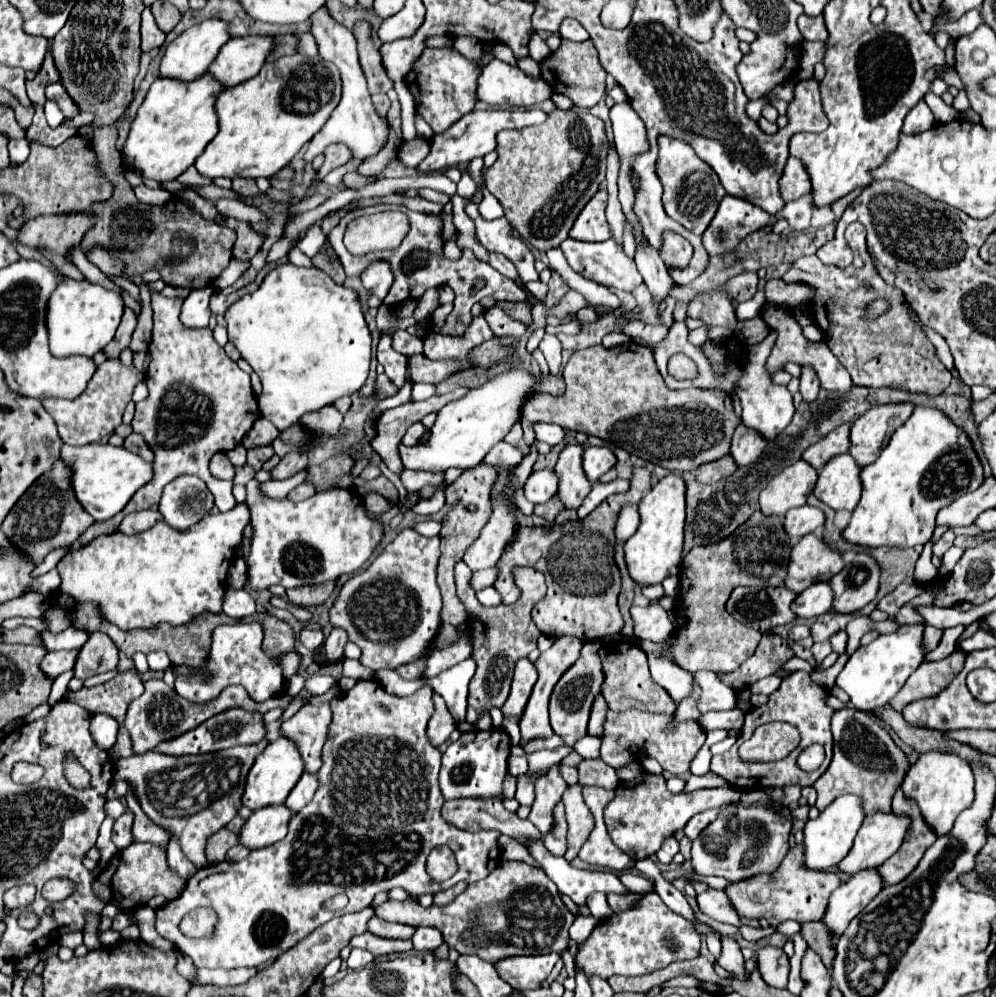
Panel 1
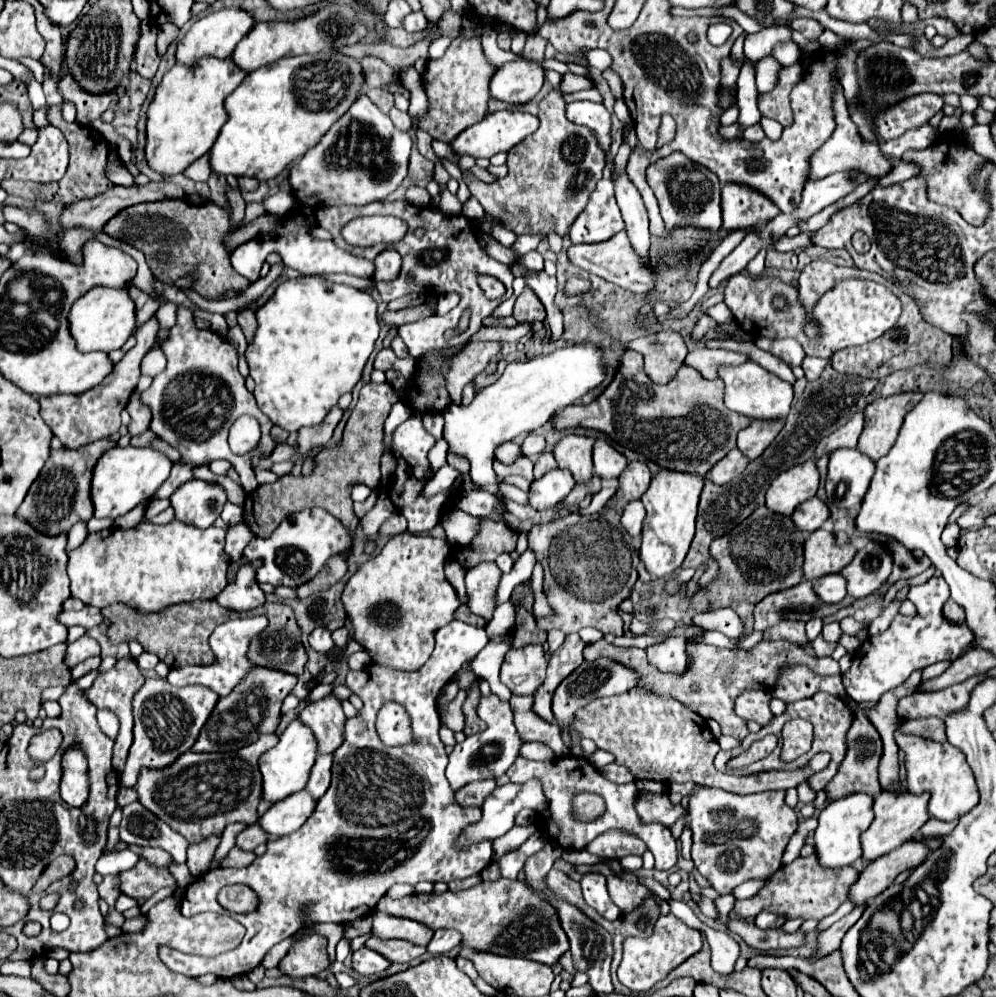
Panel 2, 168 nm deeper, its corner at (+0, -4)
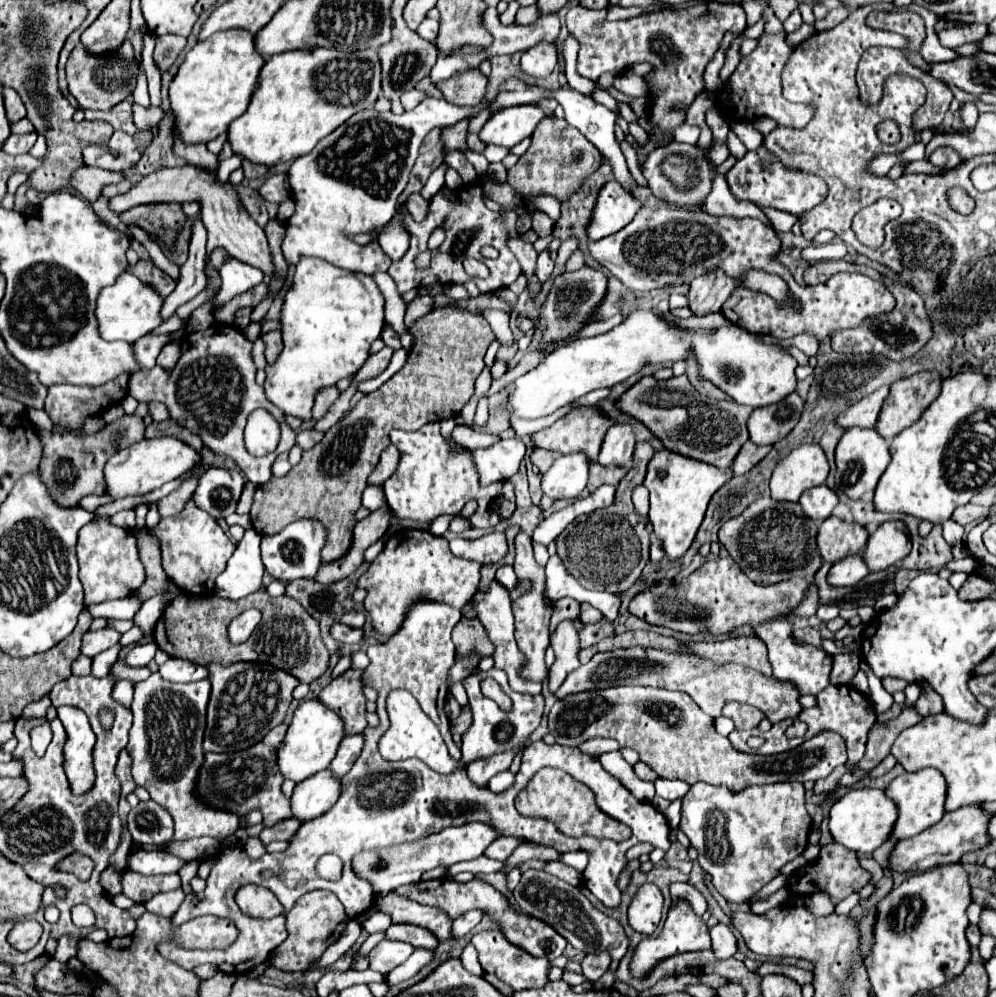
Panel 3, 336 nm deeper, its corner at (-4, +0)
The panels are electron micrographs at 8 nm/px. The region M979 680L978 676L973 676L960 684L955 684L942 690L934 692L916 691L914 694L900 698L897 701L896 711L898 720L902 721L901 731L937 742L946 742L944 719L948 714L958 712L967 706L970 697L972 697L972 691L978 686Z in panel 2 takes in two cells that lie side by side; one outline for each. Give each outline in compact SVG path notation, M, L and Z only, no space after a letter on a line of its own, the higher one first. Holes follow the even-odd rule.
M973 676L960 684L934 692L916 691L897 701L897 717L900 721L935 716L945 719L948 714L964 709L972 697L980 678Z
M935 716L902 721L901 731L937 742L947 741L944 719Z

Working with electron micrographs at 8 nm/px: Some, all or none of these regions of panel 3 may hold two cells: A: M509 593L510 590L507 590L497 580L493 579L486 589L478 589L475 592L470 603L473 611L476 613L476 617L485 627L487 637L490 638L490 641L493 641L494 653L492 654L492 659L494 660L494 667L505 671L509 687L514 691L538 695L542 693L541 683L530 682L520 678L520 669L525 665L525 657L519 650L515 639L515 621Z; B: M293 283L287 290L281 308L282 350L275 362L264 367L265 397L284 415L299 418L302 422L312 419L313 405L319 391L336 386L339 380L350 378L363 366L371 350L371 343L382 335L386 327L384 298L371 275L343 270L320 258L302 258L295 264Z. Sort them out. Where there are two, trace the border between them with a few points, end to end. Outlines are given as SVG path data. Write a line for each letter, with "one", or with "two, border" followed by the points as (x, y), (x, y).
A: one
B: one

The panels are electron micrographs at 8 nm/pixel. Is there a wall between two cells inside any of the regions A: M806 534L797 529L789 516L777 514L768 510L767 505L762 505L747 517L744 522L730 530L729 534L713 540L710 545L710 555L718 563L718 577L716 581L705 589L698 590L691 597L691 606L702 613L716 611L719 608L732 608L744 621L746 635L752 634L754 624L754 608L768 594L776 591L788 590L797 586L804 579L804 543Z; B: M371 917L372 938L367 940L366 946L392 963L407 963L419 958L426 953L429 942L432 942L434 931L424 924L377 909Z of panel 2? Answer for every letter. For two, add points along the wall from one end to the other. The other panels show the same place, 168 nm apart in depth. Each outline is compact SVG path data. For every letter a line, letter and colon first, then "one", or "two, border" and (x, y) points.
A: one
B: two, border (372, 936), (404, 939), (425, 947)

